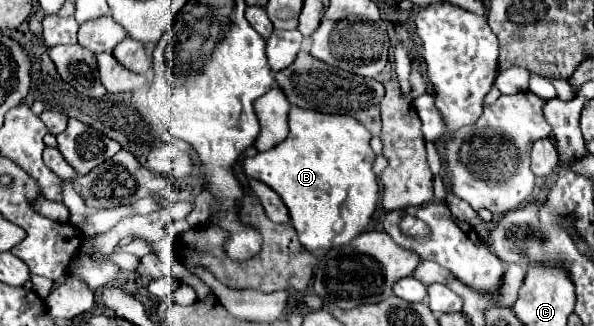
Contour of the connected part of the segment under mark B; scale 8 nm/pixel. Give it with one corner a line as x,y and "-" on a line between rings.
297,106
289,112
289,136
275,148
259,152
253,158
243,160
243,170
247,176
257,178
271,186
285,206
289,208
291,222
297,230
299,242
309,252
331,250
349,244
353,238
365,232
369,220
379,206
379,182
373,172
375,152
369,146
371,132
365,130
357,120
339,114
323,114
313,110
301,110

